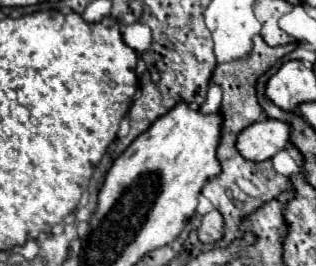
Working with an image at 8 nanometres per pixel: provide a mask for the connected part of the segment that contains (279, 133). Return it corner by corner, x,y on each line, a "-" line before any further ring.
261,120
247,126
237,138
237,150
243,158
263,162
273,158
289,144
289,124
281,120

